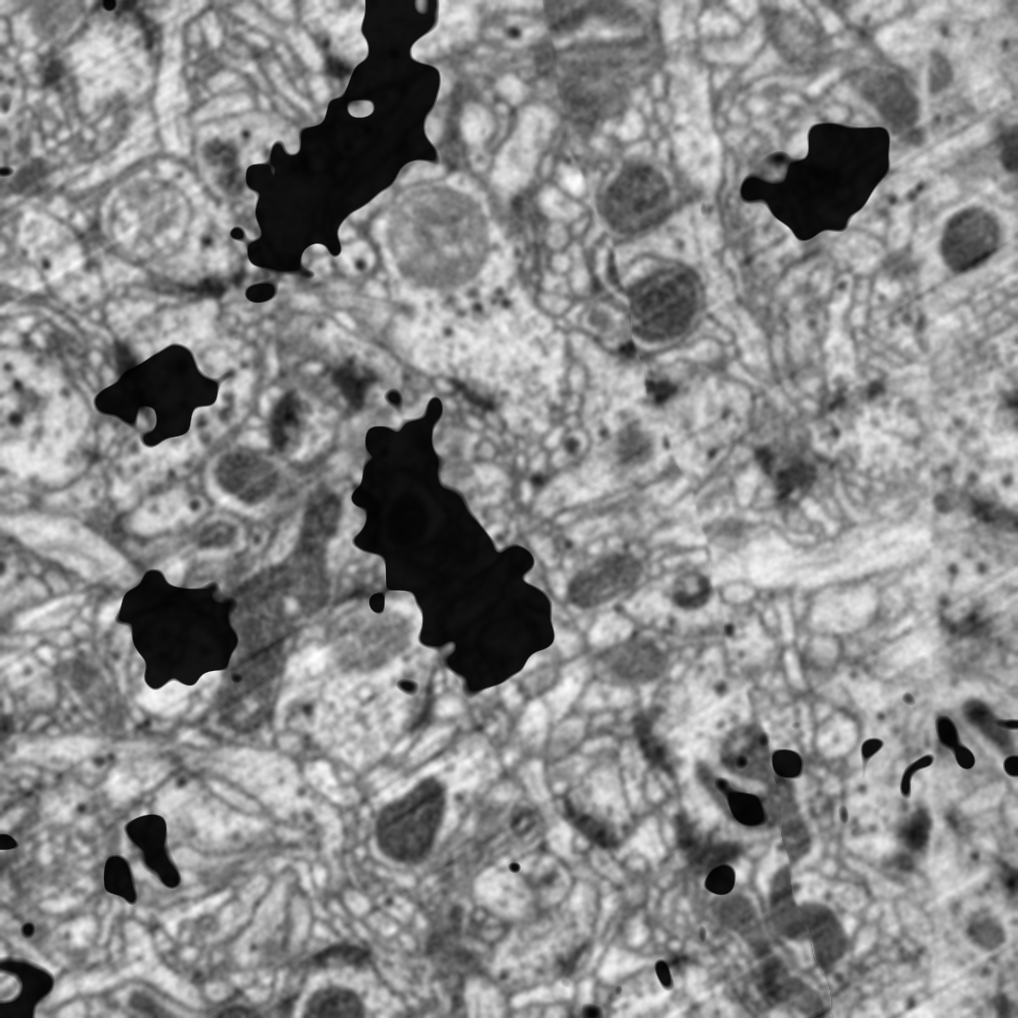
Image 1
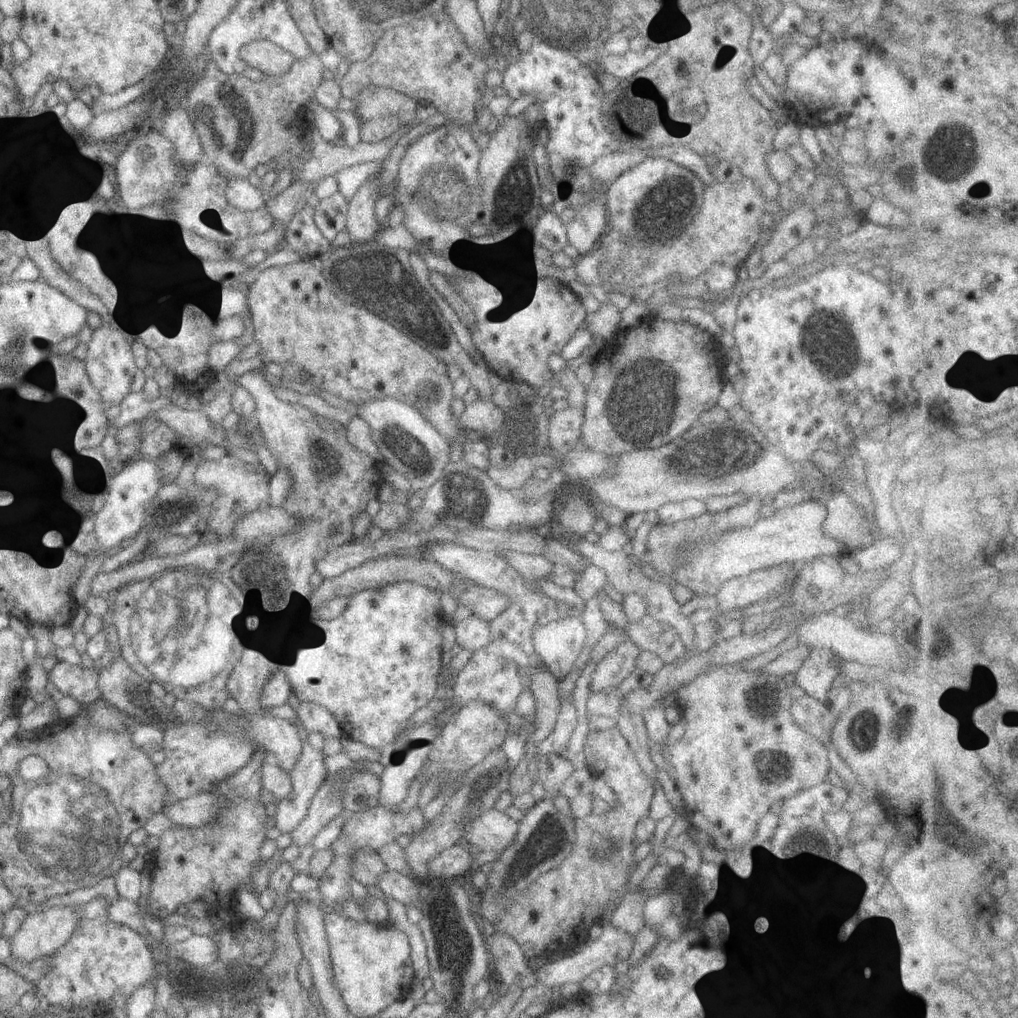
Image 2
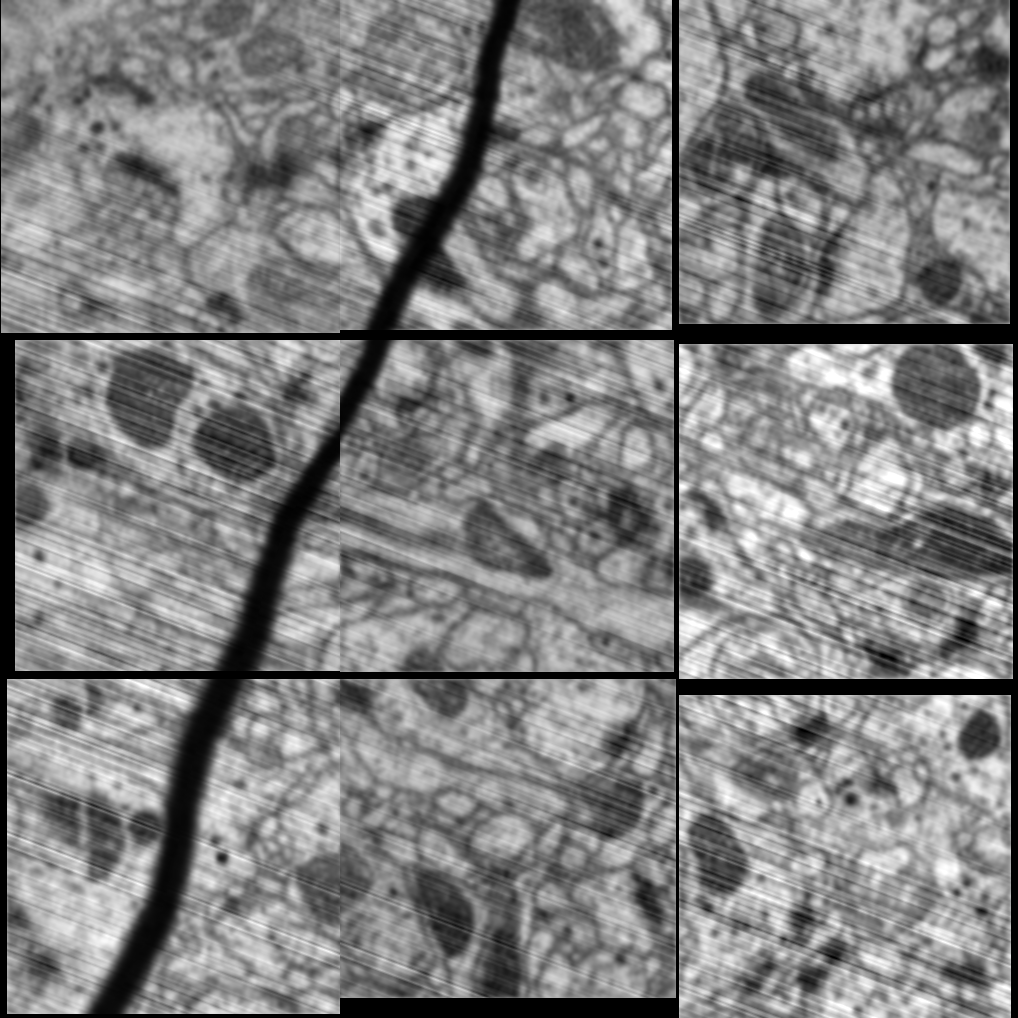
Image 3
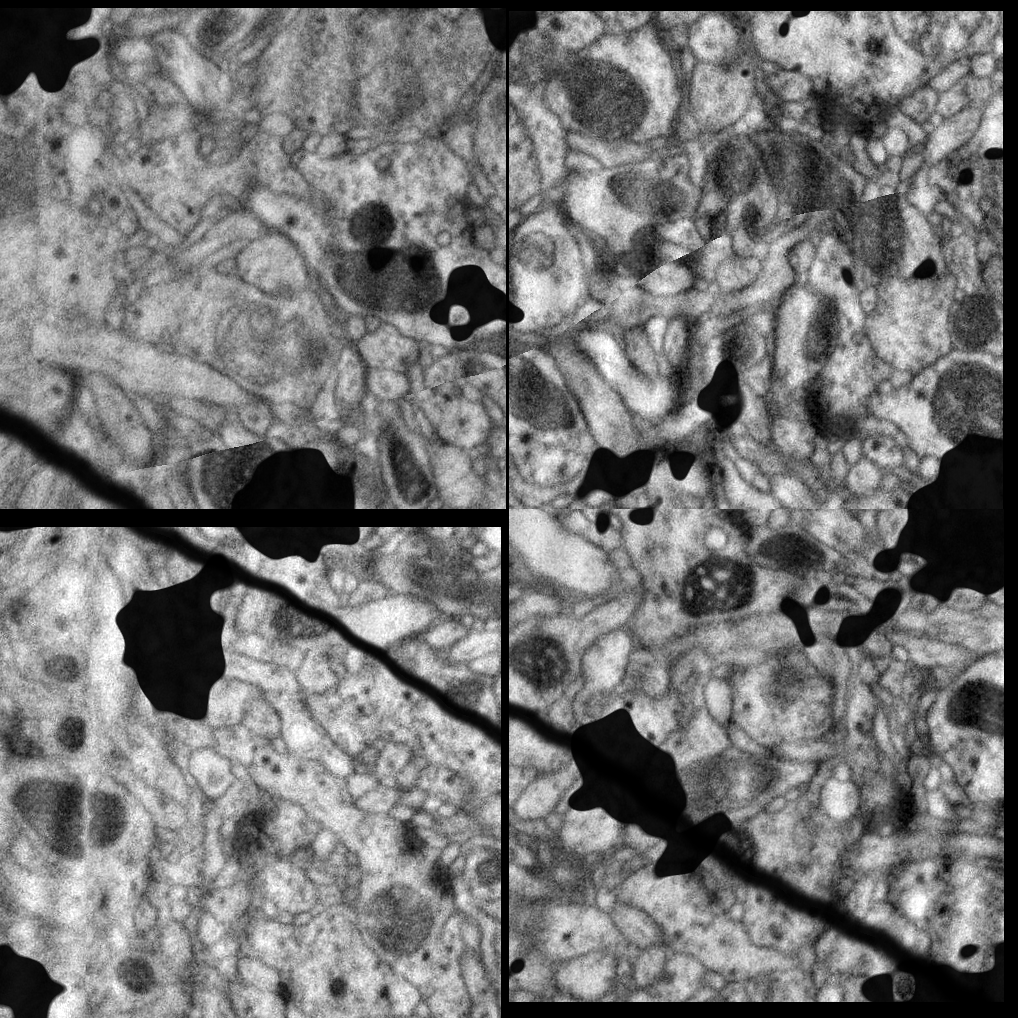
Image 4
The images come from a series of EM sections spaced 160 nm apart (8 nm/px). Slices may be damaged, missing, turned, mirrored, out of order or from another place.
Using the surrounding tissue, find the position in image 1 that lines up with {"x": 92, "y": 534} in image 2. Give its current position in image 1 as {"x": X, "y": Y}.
{"x": 87, "y": 580}

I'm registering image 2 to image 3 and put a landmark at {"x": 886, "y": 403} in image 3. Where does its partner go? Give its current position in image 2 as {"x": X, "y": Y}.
{"x": 66, "y": 363}

